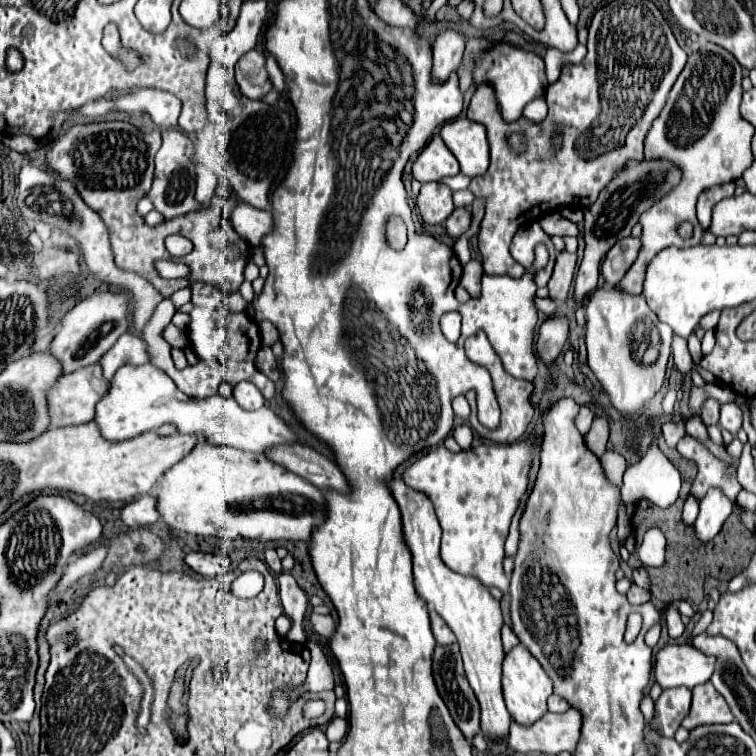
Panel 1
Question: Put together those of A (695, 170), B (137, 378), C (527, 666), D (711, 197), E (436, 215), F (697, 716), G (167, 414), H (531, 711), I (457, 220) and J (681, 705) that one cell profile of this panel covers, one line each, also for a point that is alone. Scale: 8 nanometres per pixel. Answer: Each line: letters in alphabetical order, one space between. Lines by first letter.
A
B G
C H
D
E
F
I
J

